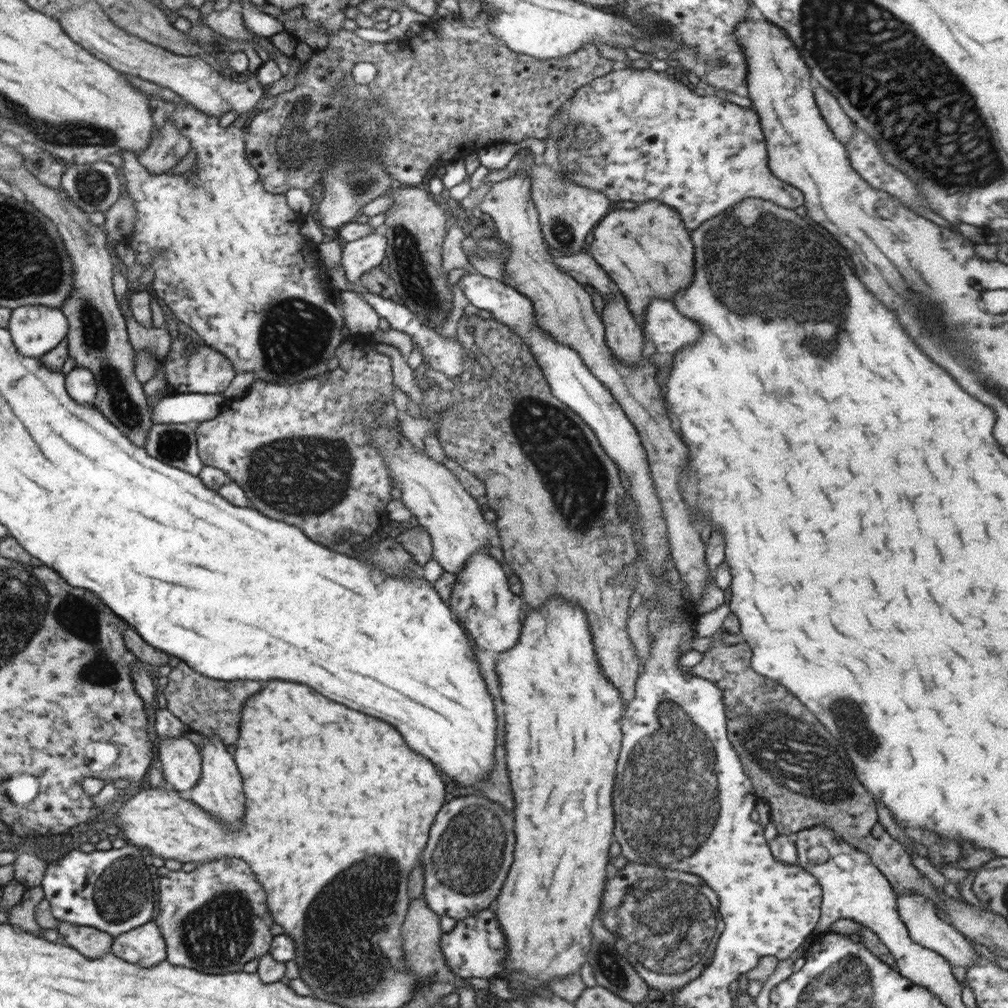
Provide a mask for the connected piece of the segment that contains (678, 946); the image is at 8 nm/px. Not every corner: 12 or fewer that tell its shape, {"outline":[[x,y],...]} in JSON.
{"outline":[[628,862],[600,912],[649,988],[700,976],[724,923],[689,872]]}

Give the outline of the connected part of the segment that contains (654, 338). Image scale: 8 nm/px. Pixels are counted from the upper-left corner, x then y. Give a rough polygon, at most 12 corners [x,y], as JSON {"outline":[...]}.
{"outline":[[652,300],[643,335],[673,355],[701,337],[698,324],[671,301]]}

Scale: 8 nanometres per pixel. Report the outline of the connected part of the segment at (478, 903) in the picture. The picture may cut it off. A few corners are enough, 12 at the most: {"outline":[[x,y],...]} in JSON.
{"outline":[[480,796],[444,804],[418,862],[425,903],[488,909],[514,860],[514,818]]}

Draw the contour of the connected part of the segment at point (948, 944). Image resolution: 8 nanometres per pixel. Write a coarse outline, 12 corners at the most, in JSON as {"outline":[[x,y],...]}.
{"outline":[[920,893],[896,902],[909,937],[952,965],[980,954]]}

